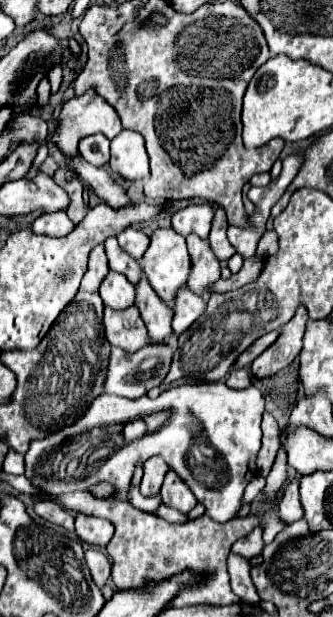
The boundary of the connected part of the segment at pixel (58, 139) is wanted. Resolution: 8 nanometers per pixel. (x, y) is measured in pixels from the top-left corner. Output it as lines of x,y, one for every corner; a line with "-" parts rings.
89,90
87,94
75,96
63,104
61,116
57,120
57,128
51,136
51,142
59,148
61,154
65,154
67,158
75,158
75,156
79,156
79,140
99,134
99,132
105,134
107,138
115,138
121,130
123,130
121,120
119,120
119,114
115,112
115,108
109,106
101,96
93,94
93,90

